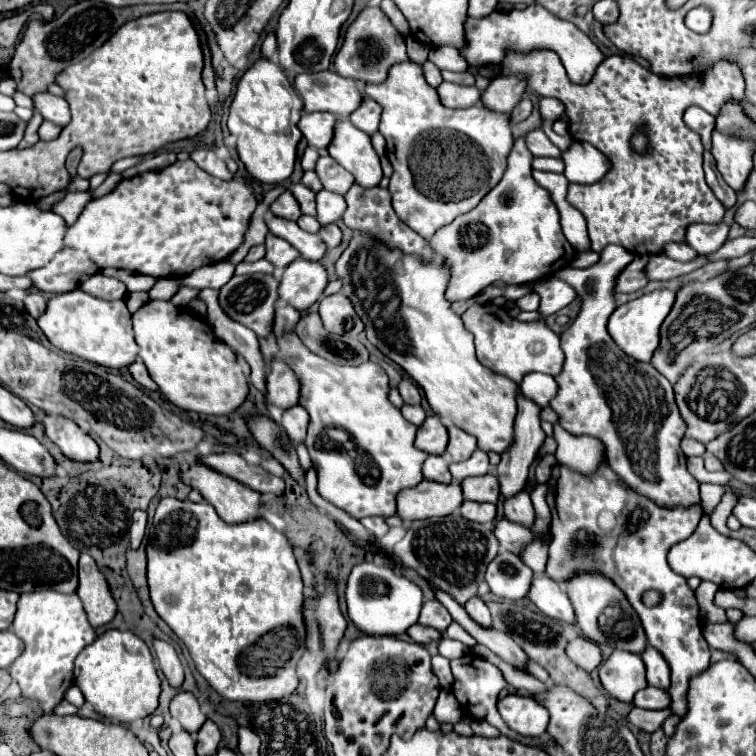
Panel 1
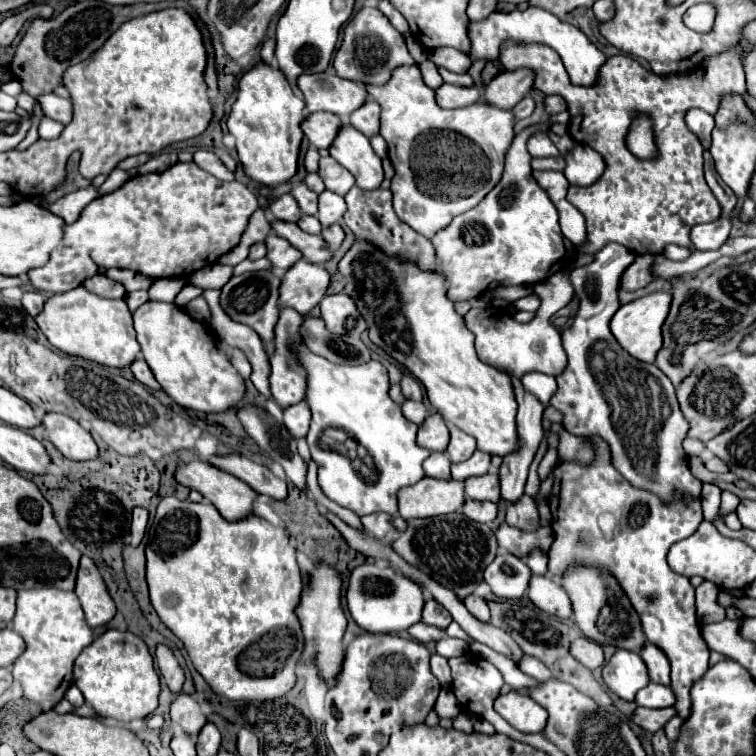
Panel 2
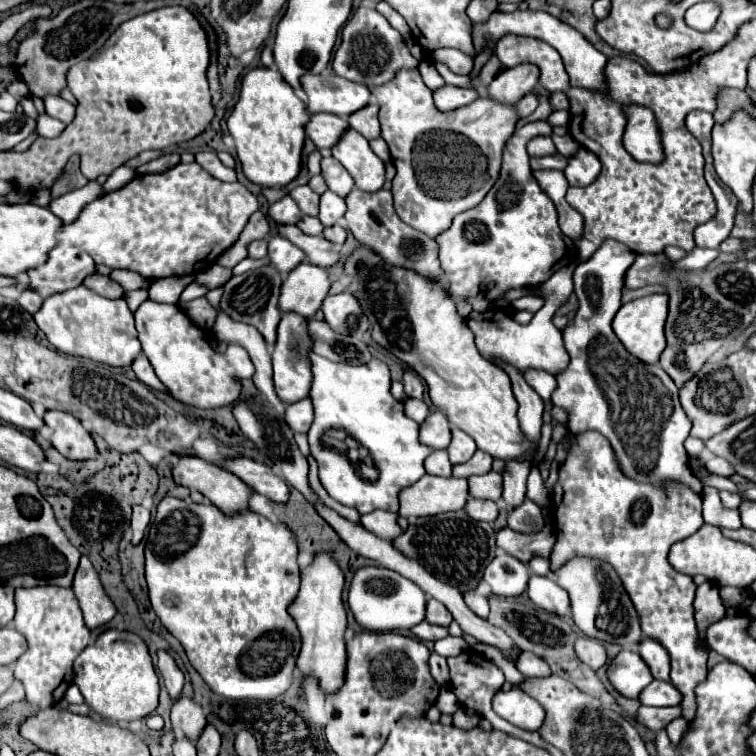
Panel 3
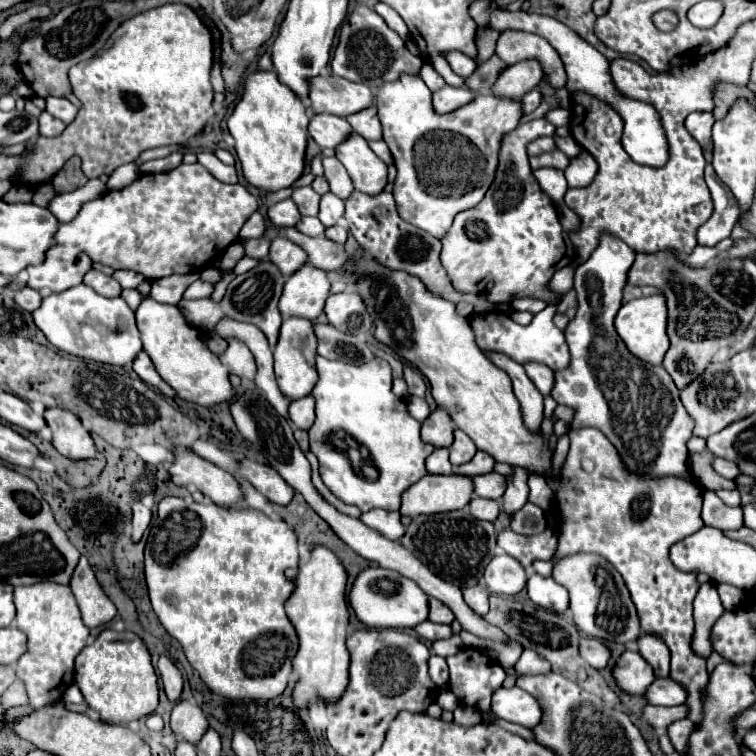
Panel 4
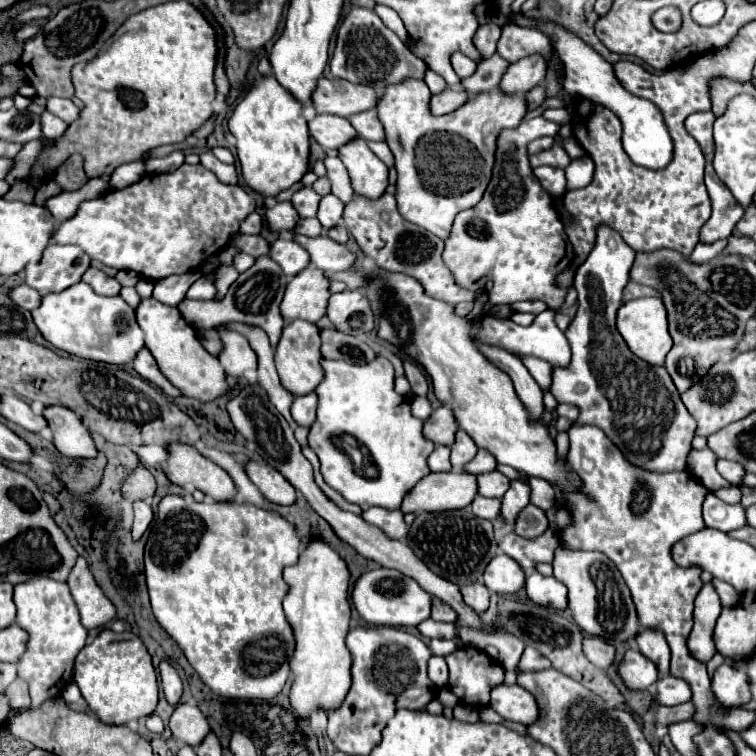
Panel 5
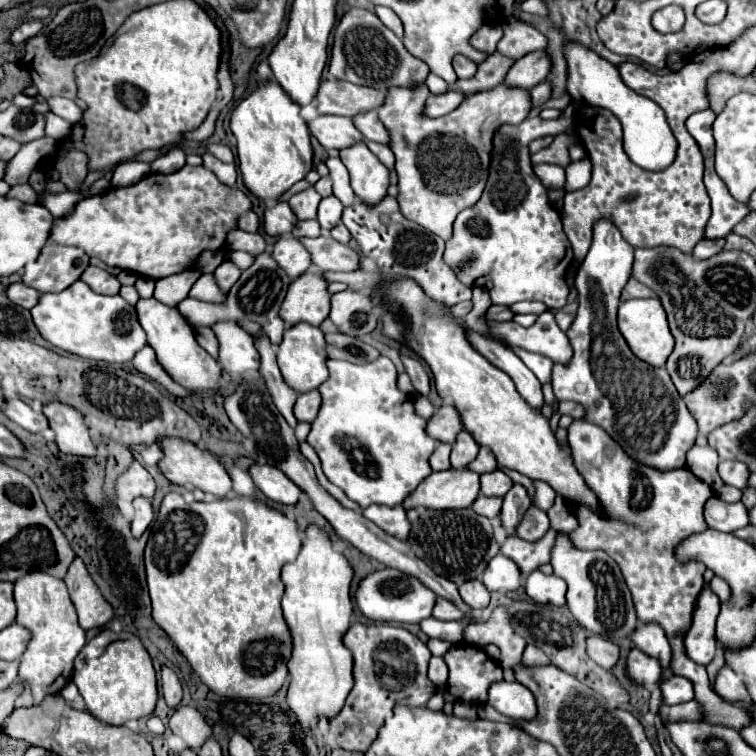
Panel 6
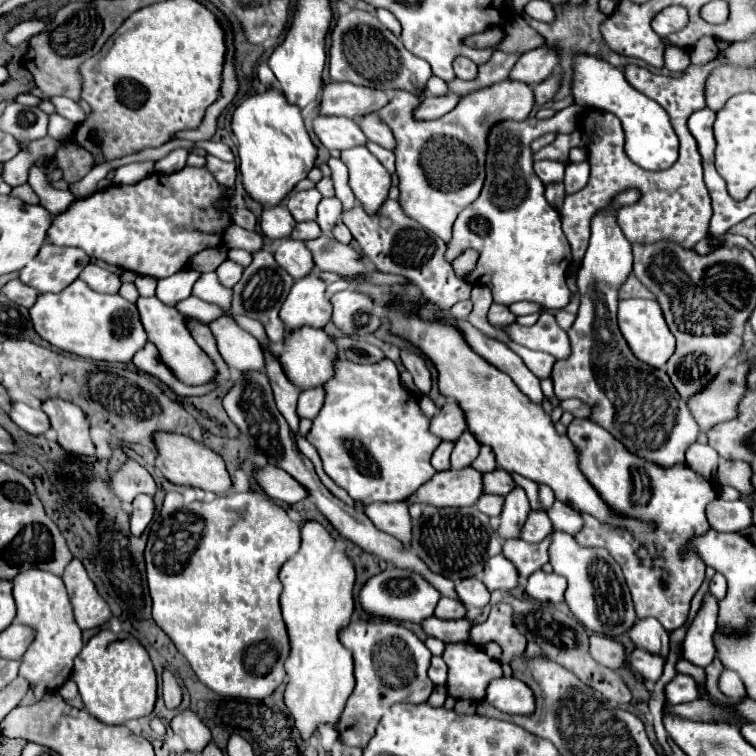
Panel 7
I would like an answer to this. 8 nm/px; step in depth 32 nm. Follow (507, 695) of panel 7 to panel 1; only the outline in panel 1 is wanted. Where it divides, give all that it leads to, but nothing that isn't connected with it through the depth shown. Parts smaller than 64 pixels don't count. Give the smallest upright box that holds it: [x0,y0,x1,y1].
[498,694,548,738]

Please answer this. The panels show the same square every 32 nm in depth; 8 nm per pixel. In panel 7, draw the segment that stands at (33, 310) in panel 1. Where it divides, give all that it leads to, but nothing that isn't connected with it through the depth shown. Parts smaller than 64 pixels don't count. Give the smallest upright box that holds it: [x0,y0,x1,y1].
[2,280,38,308]

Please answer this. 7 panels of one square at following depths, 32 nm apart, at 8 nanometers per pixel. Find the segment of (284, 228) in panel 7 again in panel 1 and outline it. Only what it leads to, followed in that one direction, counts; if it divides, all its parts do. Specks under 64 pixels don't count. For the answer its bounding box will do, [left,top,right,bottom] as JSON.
[270,190,302,220]

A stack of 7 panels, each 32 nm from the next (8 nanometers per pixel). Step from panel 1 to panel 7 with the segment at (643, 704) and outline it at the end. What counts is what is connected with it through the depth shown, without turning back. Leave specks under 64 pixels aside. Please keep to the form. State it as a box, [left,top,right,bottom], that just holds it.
[664,674,698,704]

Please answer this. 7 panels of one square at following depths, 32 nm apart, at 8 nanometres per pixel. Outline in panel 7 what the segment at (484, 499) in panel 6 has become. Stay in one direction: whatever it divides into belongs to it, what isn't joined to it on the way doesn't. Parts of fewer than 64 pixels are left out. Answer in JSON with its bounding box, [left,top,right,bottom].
[474,494,504,518]

